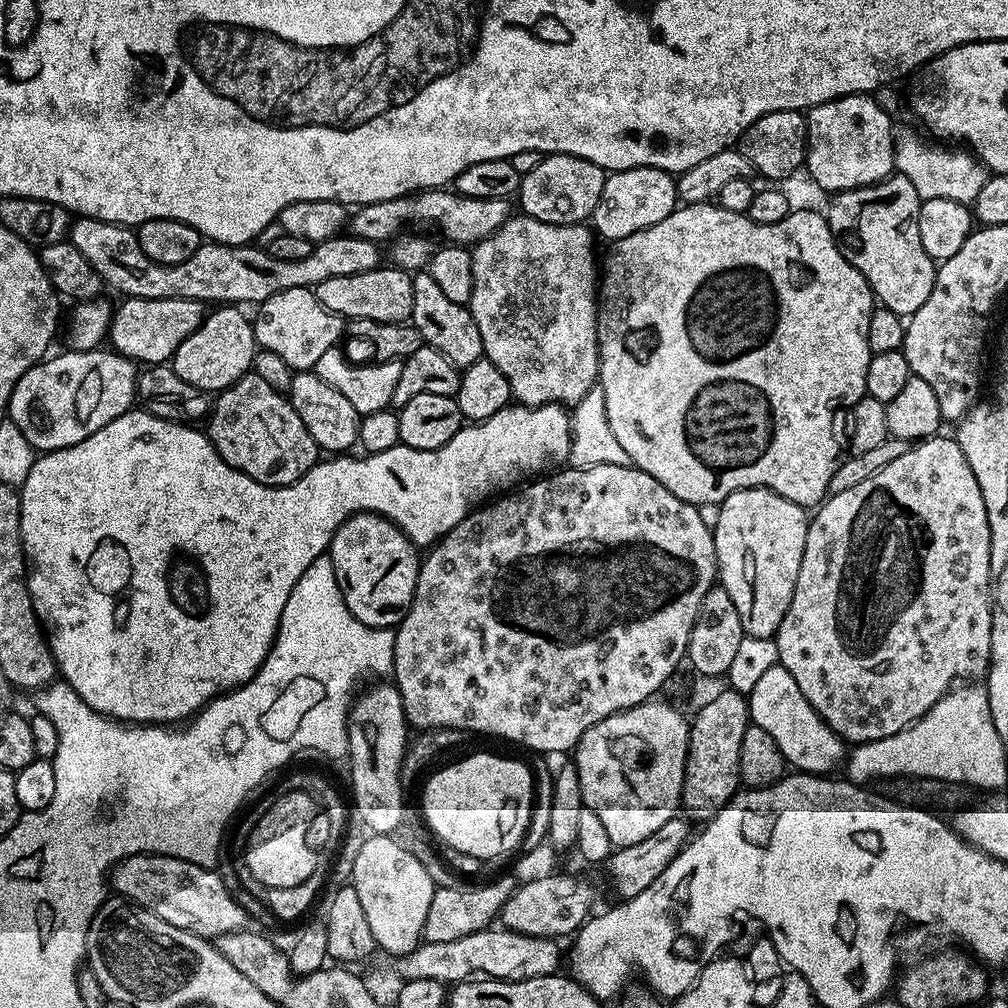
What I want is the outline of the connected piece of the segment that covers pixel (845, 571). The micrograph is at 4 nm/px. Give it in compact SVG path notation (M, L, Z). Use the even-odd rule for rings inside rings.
M937 434L929 436L927 440L913 443L902 454L902 458L894 458L890 466L882 466L874 474L874 478L866 478L866 482L861 482L858 486L850 486L850 490L842 490L842 494L831 494L824 503L815 509L811 517L808 533L806 534L806 550L802 550L802 566L798 570L798 582L794 586L794 598L786 610L786 618L782 618L782 626L778 626L774 637L778 663L798 682L798 690L806 694L806 702L814 706L814 710L828 723L832 729L839 734L841 740L849 745L868 744L878 738L890 738L898 734L902 729L908 728L916 720L921 720L934 705L943 698L946 693L951 692L957 682L972 682L975 676L983 677L988 671L988 661L992 659L990 654L990 638L992 637L992 598L990 595L990 522L986 518L986 502L982 502L982 490L978 490L978 478L974 478L974 470L970 470L970 462L966 462L966 454L958 446L958 442L951 435Z

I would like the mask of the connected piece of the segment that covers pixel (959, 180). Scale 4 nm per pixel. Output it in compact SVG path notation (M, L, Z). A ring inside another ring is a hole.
M904 136L896 140L895 171L910 178L921 200L950 198L954 202L975 205L986 179L984 165L967 150L961 150L956 146L945 146L943 143L920 136Z

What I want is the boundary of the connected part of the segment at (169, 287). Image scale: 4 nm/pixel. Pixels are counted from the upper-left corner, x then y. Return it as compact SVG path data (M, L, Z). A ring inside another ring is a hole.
M81 216L73 219L70 229L70 242L98 270L98 274L104 279L105 285L109 289L117 288L124 292L125 297L146 298L147 300L157 300L158 298L174 298L175 300L198 300L209 302L216 306L245 306L252 304L258 306L266 298L278 294L282 290L294 290L295 288L315 289L317 284L326 282L326 278L343 278L349 274L366 274L366 270L374 270L381 267L380 260L381 245L375 244L373 240L367 240L361 236L351 234L341 234L326 238L322 243L315 245L306 258L301 258L295 262L285 262L282 258L274 258L263 248L249 246L246 244L213 244L211 242L201 243L200 248L186 262L165 266L146 258L142 246L138 242L135 231L131 227L122 224L111 224L102 222L98 218Z

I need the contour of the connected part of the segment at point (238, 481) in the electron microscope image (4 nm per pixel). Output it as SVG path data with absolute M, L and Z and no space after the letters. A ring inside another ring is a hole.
M516 402L498 410L498 414L494 414L489 420L461 427L460 432L454 434L454 438L450 438L450 442L446 442L441 448L418 450L399 443L390 450L359 454L360 456L336 454L331 458L324 458L328 460L321 459L293 484L271 488L232 468L216 453L215 446L203 431L195 432L196 428L187 423L163 420L145 410L136 411L122 413L102 426L102 430L90 434L90 438L74 446L37 455L30 474L26 475L26 482L20 485L18 491L20 540L24 544L24 559L30 565L26 572L28 589L36 615L50 637L52 656L56 659L63 683L69 684L93 712L141 726L172 726L177 722L187 721L213 698L239 688L260 669L260 663L268 657L272 641L276 639L282 610L298 578L302 578L302 574L313 562L323 557L320 556L323 552L325 555L329 551L334 534L338 526L342 526L342 522L358 512L375 512L397 524L413 544L431 546L451 528L458 526L458 522L466 519L469 512L481 502L503 493L509 486L519 485L535 477L541 470L559 469L567 461L572 445L572 418L567 407L544 404L541 408L529 408Z

